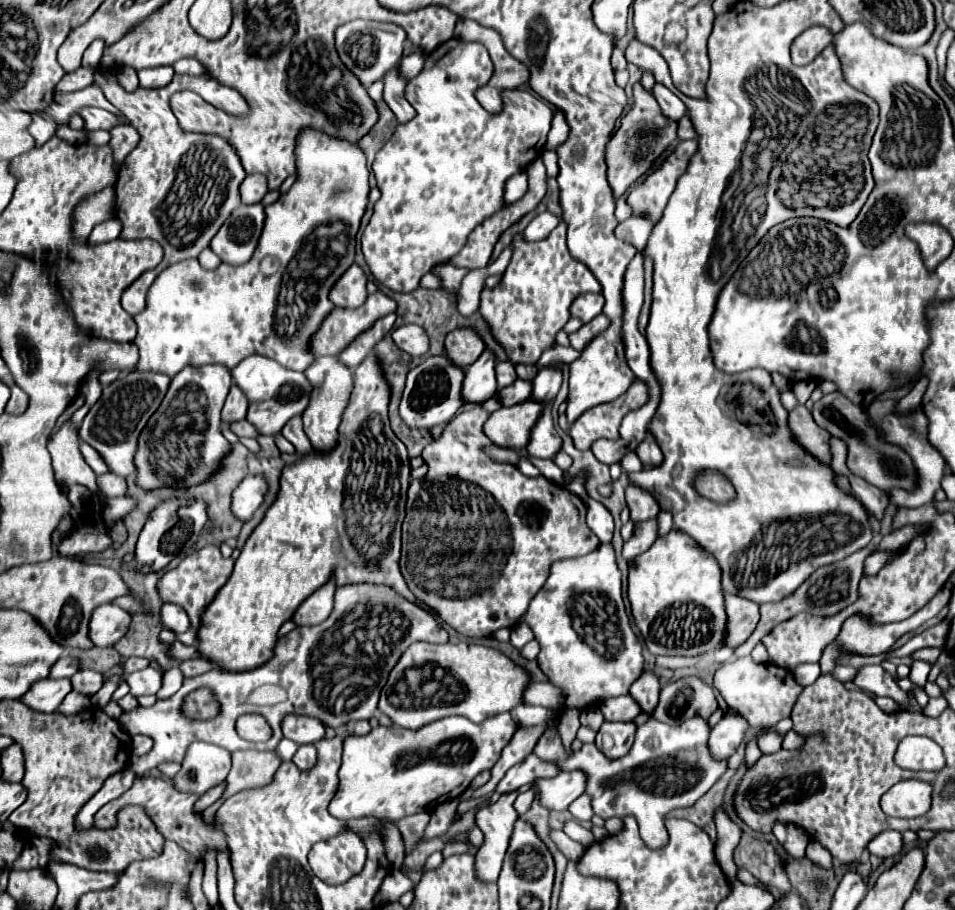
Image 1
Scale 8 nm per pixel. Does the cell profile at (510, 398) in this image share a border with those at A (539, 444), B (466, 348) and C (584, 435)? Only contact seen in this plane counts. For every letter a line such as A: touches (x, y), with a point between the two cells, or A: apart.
A: apart
B: apart
C: apart

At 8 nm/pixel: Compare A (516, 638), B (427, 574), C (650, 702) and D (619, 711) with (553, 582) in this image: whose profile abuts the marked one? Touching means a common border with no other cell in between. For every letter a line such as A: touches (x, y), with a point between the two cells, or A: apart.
A: touches (529, 628)
B: touches (549, 573)
C: touches (634, 680)
D: touches (613, 697)

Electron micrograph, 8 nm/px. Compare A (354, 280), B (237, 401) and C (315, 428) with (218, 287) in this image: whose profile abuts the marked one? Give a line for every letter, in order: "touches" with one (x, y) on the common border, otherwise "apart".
A: touches (334, 284)
B: apart
C: touches (309, 365)

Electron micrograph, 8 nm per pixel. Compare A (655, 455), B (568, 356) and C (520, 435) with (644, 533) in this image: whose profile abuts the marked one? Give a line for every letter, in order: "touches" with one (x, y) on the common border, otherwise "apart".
A: apart
B: apart
C: apart

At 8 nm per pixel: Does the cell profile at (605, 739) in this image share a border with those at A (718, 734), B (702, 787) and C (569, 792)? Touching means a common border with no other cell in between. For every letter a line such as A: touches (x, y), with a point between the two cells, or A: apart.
A: apart
B: touches (619, 757)
C: apart

